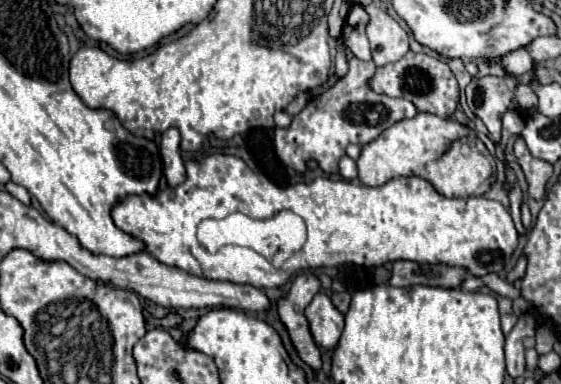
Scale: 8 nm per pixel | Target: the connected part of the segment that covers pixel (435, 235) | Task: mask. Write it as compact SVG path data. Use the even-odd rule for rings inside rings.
M212 154L212 156L208 156L208 158L200 160L200 162L186 162L186 172L188 172L186 182L180 184L180 186L160 190L156 196L142 194L142 196L128 196L128 198L124 198L120 204L114 206L112 218L114 218L114 224L116 224L120 230L124 230L124 232L136 236L138 240L142 240L142 242L146 244L146 250L148 250L152 256L156 256L160 262L164 262L164 264L168 264L168 266L182 268L182 270L186 270L186 272L190 272L190 274L196 274L196 276L210 278L210 280L228 280L228 282L234 282L234 284L250 284L250 286L254 286L254 288L262 288L262 290L264 290L264 288L282 286L284 282L288 282L288 280L290 280L298 270L302 270L302 268L320 268L320 266L338 266L338 264L382 266L382 264L386 264L386 262L396 262L396 260L412 260L412 262L422 262L422 264L448 264L448 266L464 268L464 270L468 270L472 276L486 276L486 274L492 274L492 272L502 272L502 270L506 270L506 268L508 268L508 262L510 262L510 258L512 258L512 254L514 254L514 250L518 248L518 238L520 238L520 236L518 236L518 232L516 232L516 228L514 228L514 222L512 222L510 212L508 212L500 202L488 200L488 198L484 198L484 196L480 196L480 198L476 198L476 196L470 196L470 198L446 198L446 196L438 194L436 188L434 188L428 180L424 180L424 178L420 178L420 176L400 176L400 178L394 178L394 180L390 180L390 182L378 186L378 188L368 188L368 186L364 186L364 184L356 184L356 182L348 182L348 180L332 180L332 178L328 178L328 176L320 176L320 178L316 178L316 180L310 182L310 184L296 184L296 186L280 188L280 186L272 184L264 174L252 172L252 170L246 166L244 160L240 160L240 158L236 158L236 156L224 156L224 154ZM238 210L240 210L242 214L248 214L250 218L270 218L270 216L274 216L274 214L280 212L280 210L290 210L290 212L298 214L300 218L306 218L308 240L306 240L306 244L302 246L304 250L300 250L300 252L296 252L292 258L288 258L288 260L284 262L282 268L274 268L266 258L262 258L260 254L256 254L256 252L252 252L252 250L220 250L220 252L210 254L206 248L202 248L202 244L196 240L196 226L198 226L204 218L210 218L212 214L232 214L232 212L238 212Z

